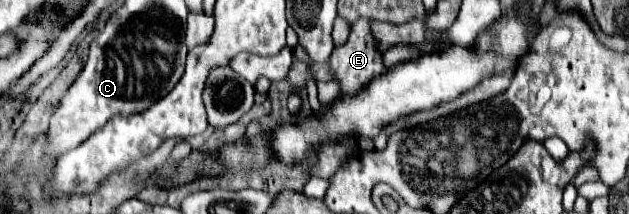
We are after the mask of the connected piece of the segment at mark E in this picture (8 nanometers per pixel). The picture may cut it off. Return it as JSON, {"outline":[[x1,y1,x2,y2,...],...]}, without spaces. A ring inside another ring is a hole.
{"outline":[[361,18,351,26,349,40,341,46,335,46,331,54,331,74,333,80,339,82,339,94,337,98,343,98,343,94,355,94,355,90,361,90,367,86,365,82,371,82,371,78,377,78,379,74,385,74,387,66,383,64,383,52,377,48,377,40,371,32,371,20]]}

